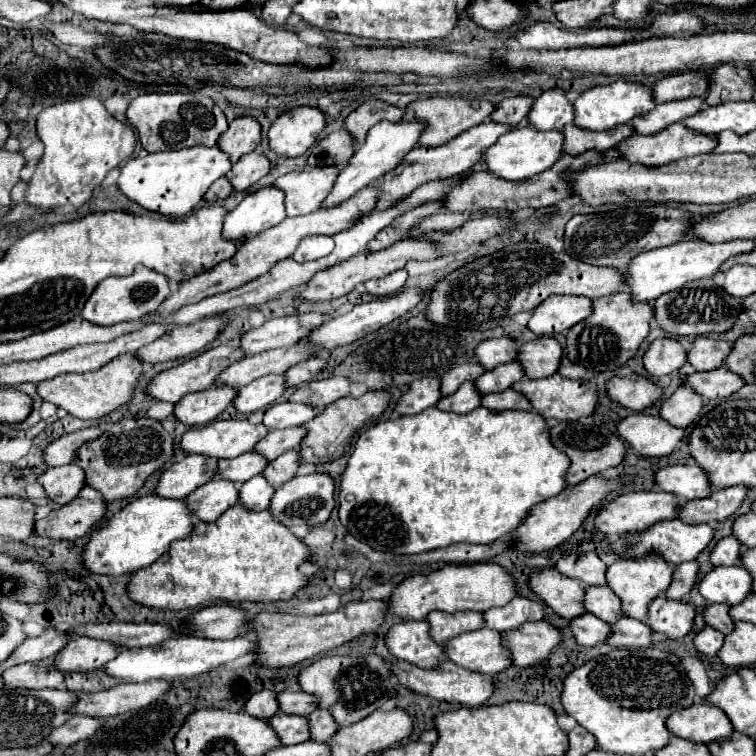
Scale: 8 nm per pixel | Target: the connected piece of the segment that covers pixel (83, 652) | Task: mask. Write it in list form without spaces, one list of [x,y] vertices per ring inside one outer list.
[[[72,638],[54,658],[54,666],[60,672],[92,672],[102,668],[116,656],[120,648],[92,638]]]

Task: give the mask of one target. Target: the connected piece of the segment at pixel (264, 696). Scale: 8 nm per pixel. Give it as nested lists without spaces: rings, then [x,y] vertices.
[[[270,690],[256,692],[244,704],[244,712],[248,712],[254,718],[262,718],[262,720],[272,718],[278,712],[278,708],[276,708],[276,694],[270,692]]]

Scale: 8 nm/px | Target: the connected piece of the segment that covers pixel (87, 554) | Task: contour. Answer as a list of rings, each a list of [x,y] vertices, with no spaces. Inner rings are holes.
[[[148,494],[132,500],[114,516],[110,516],[98,530],[90,534],[90,540],[82,550],[82,566],[92,574],[124,576],[156,562],[172,540],[186,538],[194,522],[188,514],[184,500],[168,500],[156,494]]]

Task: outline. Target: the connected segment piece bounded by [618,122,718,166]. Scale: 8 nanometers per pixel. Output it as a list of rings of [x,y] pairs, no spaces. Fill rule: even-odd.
[[[676,122],[658,132],[656,136],[632,136],[632,140],[620,142],[618,148],[630,162],[656,166],[712,152],[716,148],[716,142],[716,138],[692,130],[682,122]]]

